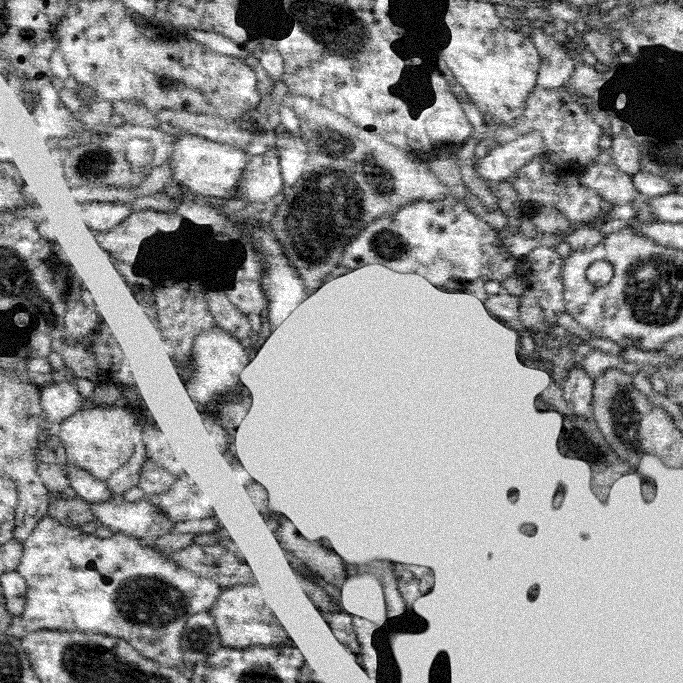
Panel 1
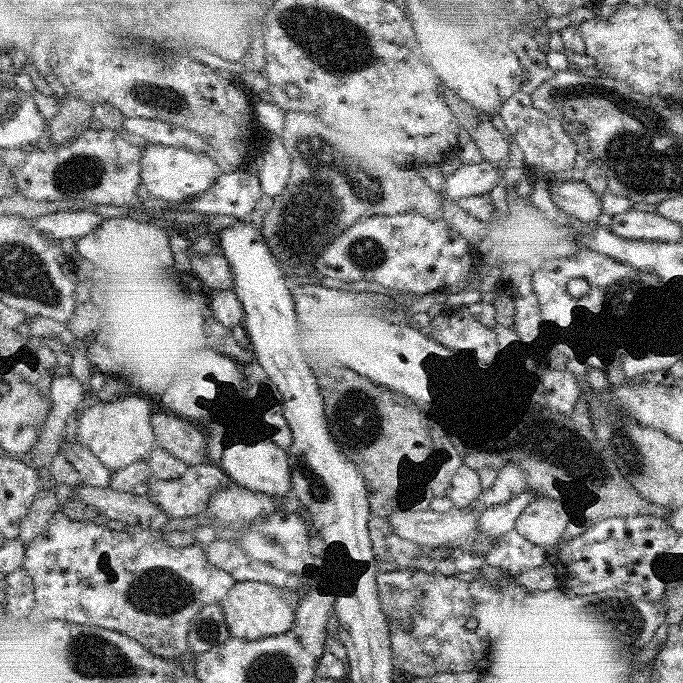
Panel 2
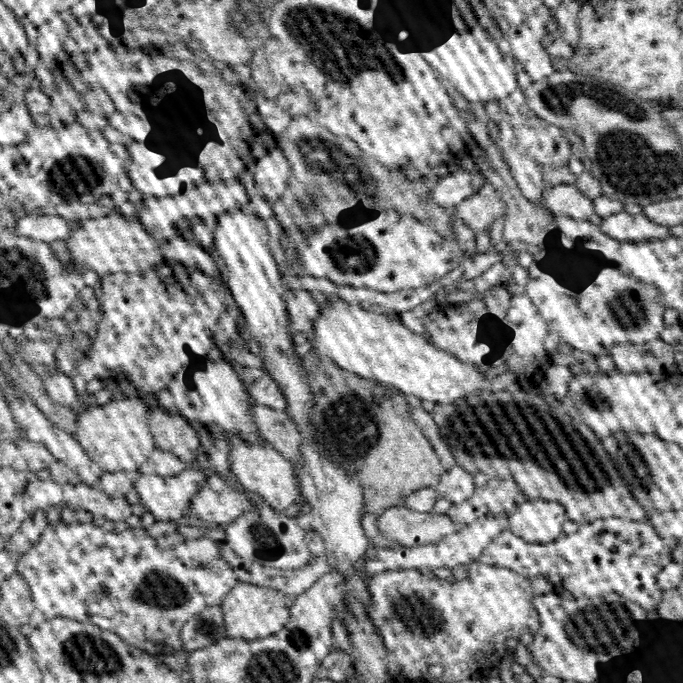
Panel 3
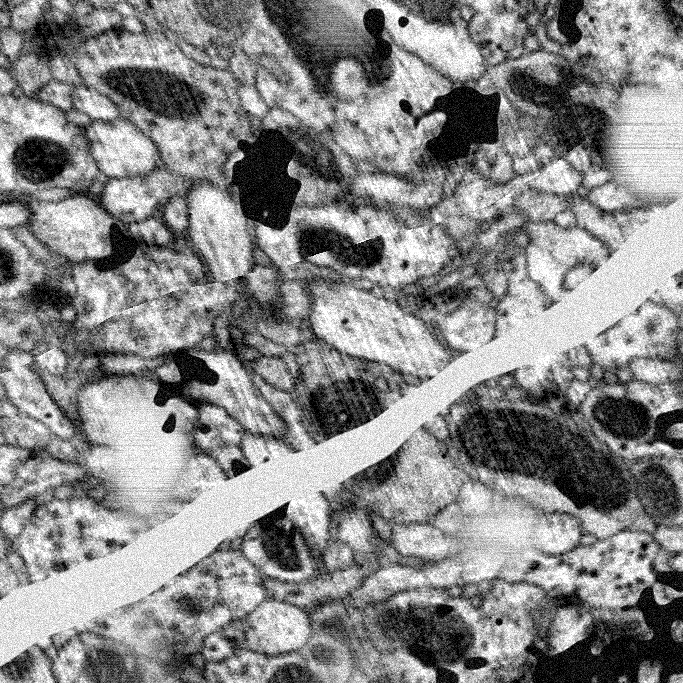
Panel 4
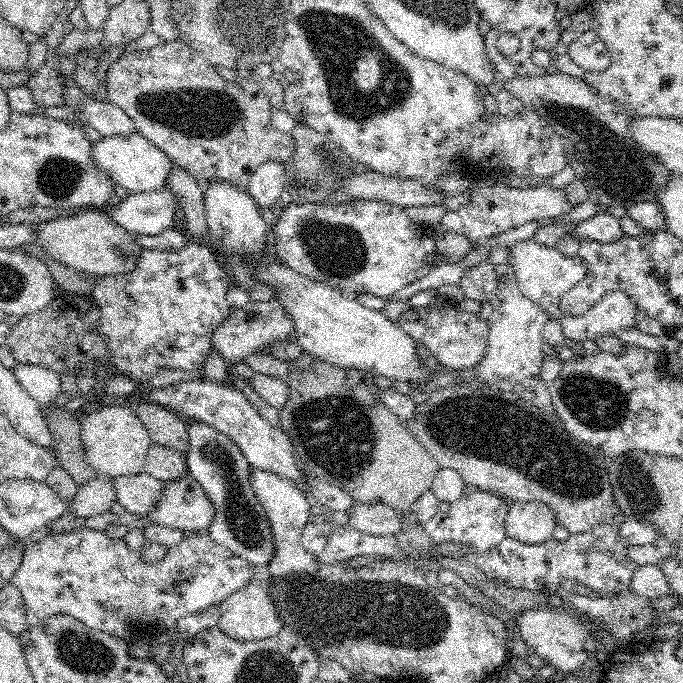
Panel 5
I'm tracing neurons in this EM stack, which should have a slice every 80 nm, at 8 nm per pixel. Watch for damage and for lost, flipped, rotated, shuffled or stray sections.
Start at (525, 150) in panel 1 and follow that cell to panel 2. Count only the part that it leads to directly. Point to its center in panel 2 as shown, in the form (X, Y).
(474, 180)

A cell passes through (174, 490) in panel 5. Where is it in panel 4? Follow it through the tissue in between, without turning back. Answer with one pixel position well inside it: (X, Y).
(202, 479)

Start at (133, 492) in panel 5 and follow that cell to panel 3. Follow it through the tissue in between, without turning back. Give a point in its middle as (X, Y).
(168, 499)

